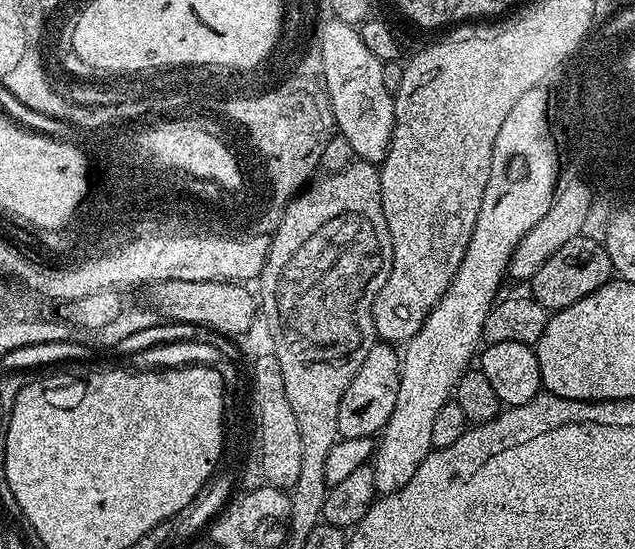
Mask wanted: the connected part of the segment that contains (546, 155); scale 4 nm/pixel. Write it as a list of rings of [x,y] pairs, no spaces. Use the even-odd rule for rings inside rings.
[[[526,94],[526,98],[521,98],[518,106],[514,106],[514,114],[510,114],[510,118],[506,118],[505,124],[502,124],[502,134],[496,135],[496,149],[494,150],[494,179],[488,180],[487,187],[484,188],[484,200],[480,203],[480,216],[476,216],[476,228],[472,228],[472,240],[468,240],[468,248],[464,252],[464,260],[460,260],[460,268],[456,272],[456,276],[452,280],[452,284],[444,292],[444,296],[432,308],[430,315],[424,320],[424,324],[420,328],[420,332],[416,332],[414,338],[405,343],[404,353],[401,355],[402,375],[400,376],[400,392],[396,392],[396,408],[392,408],[392,416],[388,416],[386,427],[380,431],[380,437],[376,442],[376,449],[372,459],[374,467],[374,475],[376,476],[376,488],[378,494],[385,496],[402,490],[404,484],[408,484],[408,480],[412,480],[412,476],[416,476],[416,468],[420,468],[420,464],[424,464],[424,460],[430,455],[434,449],[432,444],[432,427],[436,421],[436,415],[440,412],[440,408],[444,408],[447,402],[451,401],[454,396],[454,389],[460,380],[460,376],[471,369],[473,360],[479,353],[480,345],[483,341],[482,329],[484,328],[484,320],[488,316],[488,312],[493,308],[496,299],[499,297],[498,289],[502,286],[502,277],[507,277],[510,261],[512,260],[513,252],[516,251],[517,245],[524,236],[531,232],[532,228],[544,218],[544,214],[548,212],[550,205],[553,204],[555,195],[555,186],[558,183],[560,168],[558,168],[558,158],[560,154],[558,150],[550,149],[550,142],[546,142],[546,122],[542,122],[542,110],[546,110],[546,98],[542,98],[542,94]]]

